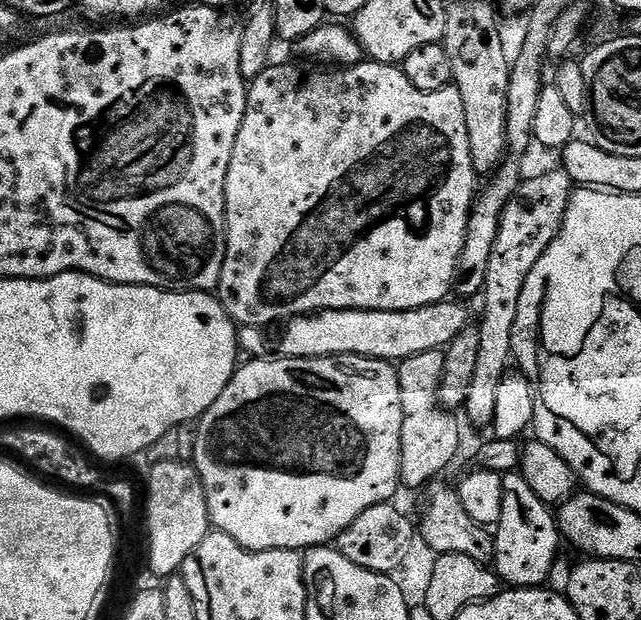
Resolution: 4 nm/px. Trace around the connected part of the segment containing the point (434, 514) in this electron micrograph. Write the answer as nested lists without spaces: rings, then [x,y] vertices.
[[[433,482],[423,489],[424,497],[420,500],[420,524],[418,520],[418,535],[425,540],[427,546],[436,552],[437,556],[446,554],[466,554],[466,558],[474,558],[474,562],[491,565],[496,559],[496,538],[485,525],[474,522],[470,514],[466,514],[466,506],[462,506],[462,498],[455,487],[448,484]]]

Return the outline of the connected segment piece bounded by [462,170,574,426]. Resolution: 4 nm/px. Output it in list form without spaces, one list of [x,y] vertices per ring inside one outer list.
[[[562,170],[544,172],[521,183],[510,198],[500,219],[498,238],[494,238],[494,250],[490,250],[490,266],[486,266],[486,282],[482,289],[484,313],[478,327],[478,362],[462,412],[472,424],[491,425],[494,418],[498,382],[510,371],[514,318],[518,318],[518,302],[522,302],[522,286],[530,278],[530,270],[550,247],[553,238],[560,233],[566,218],[568,198],[573,191],[572,179]]]

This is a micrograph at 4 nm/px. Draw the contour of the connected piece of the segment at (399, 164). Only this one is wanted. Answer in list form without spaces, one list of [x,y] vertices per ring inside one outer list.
[[[361,62],[351,66],[340,66],[336,72],[307,72],[296,64],[276,64],[266,67],[262,74],[258,74],[248,84],[248,97],[246,98],[246,114],[242,118],[242,130],[238,130],[238,142],[234,142],[234,158],[230,158],[230,170],[226,174],[226,214],[224,226],[226,229],[226,246],[224,247],[224,261],[222,262],[222,274],[218,299],[220,305],[227,310],[229,316],[237,325],[255,324],[257,326],[269,326],[275,320],[287,322],[294,316],[305,316],[307,312],[325,312],[326,310],[386,310],[387,312],[401,312],[402,310],[418,310],[422,306],[437,304],[449,299],[456,283],[456,267],[458,258],[462,254],[462,246],[466,238],[468,220],[472,216],[472,206],[478,195],[476,180],[478,174],[472,165],[470,154],[470,142],[466,130],[466,114],[462,110],[462,94],[458,94],[455,86],[449,86],[433,93],[424,93],[415,88],[414,83],[404,73],[403,67],[394,64],[378,64],[375,62]]]

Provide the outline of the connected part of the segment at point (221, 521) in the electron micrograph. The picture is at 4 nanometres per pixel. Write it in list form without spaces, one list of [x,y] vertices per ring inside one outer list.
[[[323,356],[322,358],[314,358],[313,360],[252,358],[244,363],[241,363],[239,367],[237,367],[231,382],[226,386],[226,390],[222,390],[222,394],[218,394],[216,401],[205,410],[204,415],[200,417],[198,423],[195,425],[195,428],[197,427],[196,441],[192,444],[192,457],[190,457],[190,460],[196,469],[196,473],[200,475],[200,481],[204,487],[204,493],[206,494],[208,518],[211,527],[215,529],[215,531],[221,532],[222,534],[230,534],[230,538],[234,538],[234,542],[238,542],[243,548],[249,548],[252,552],[265,552],[266,550],[278,550],[279,548],[307,550],[309,548],[331,545],[336,537],[342,534],[342,530],[346,530],[346,526],[350,526],[350,522],[354,522],[354,518],[358,518],[358,514],[370,510],[370,506],[386,504],[393,499],[392,495],[395,494],[396,488],[399,489],[401,487],[400,443],[402,442],[402,394],[400,393],[400,373],[389,361],[367,360],[365,356]]]

